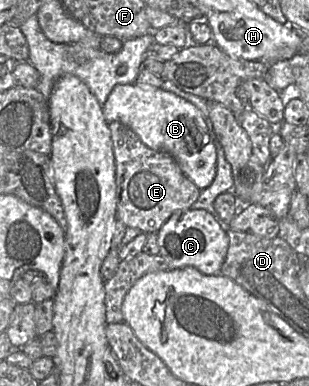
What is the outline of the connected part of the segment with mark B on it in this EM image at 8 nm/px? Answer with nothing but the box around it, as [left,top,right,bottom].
[102,84,217,190]

